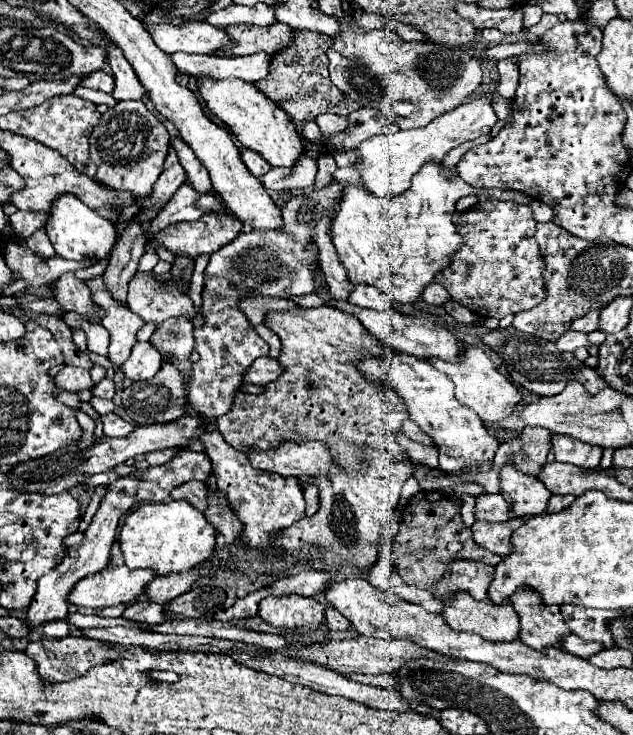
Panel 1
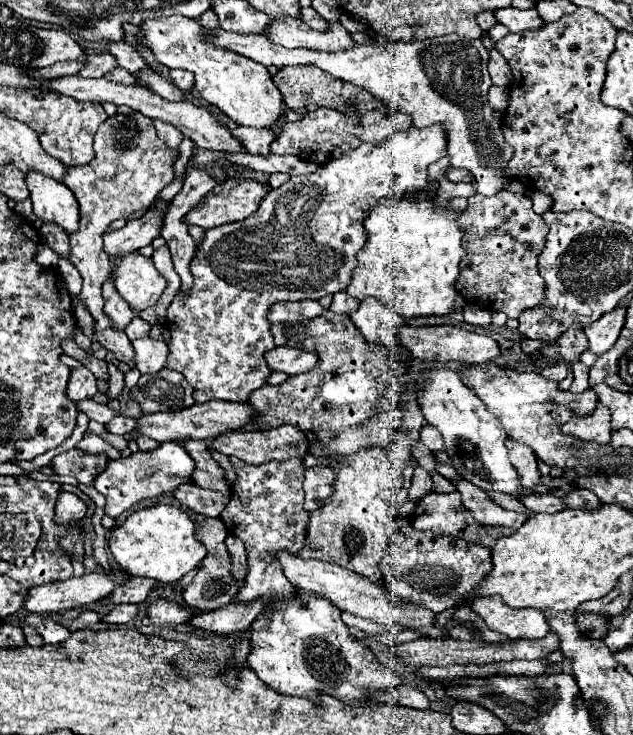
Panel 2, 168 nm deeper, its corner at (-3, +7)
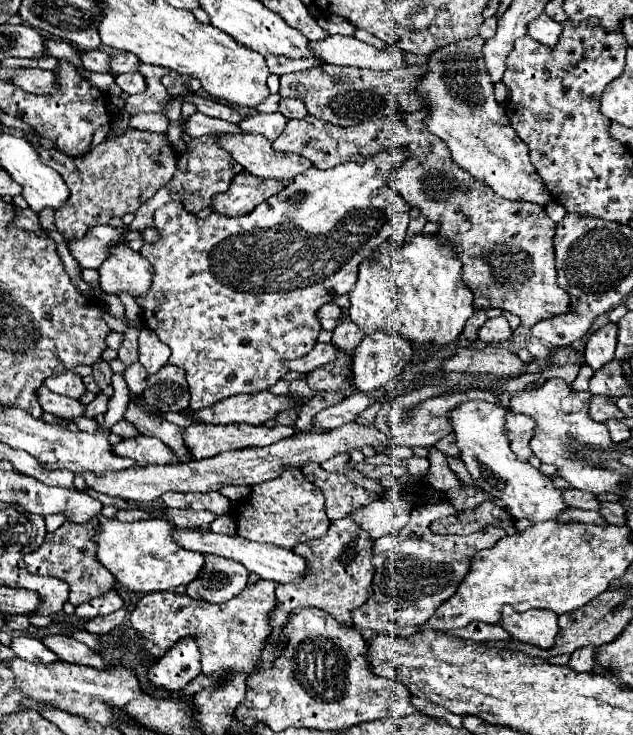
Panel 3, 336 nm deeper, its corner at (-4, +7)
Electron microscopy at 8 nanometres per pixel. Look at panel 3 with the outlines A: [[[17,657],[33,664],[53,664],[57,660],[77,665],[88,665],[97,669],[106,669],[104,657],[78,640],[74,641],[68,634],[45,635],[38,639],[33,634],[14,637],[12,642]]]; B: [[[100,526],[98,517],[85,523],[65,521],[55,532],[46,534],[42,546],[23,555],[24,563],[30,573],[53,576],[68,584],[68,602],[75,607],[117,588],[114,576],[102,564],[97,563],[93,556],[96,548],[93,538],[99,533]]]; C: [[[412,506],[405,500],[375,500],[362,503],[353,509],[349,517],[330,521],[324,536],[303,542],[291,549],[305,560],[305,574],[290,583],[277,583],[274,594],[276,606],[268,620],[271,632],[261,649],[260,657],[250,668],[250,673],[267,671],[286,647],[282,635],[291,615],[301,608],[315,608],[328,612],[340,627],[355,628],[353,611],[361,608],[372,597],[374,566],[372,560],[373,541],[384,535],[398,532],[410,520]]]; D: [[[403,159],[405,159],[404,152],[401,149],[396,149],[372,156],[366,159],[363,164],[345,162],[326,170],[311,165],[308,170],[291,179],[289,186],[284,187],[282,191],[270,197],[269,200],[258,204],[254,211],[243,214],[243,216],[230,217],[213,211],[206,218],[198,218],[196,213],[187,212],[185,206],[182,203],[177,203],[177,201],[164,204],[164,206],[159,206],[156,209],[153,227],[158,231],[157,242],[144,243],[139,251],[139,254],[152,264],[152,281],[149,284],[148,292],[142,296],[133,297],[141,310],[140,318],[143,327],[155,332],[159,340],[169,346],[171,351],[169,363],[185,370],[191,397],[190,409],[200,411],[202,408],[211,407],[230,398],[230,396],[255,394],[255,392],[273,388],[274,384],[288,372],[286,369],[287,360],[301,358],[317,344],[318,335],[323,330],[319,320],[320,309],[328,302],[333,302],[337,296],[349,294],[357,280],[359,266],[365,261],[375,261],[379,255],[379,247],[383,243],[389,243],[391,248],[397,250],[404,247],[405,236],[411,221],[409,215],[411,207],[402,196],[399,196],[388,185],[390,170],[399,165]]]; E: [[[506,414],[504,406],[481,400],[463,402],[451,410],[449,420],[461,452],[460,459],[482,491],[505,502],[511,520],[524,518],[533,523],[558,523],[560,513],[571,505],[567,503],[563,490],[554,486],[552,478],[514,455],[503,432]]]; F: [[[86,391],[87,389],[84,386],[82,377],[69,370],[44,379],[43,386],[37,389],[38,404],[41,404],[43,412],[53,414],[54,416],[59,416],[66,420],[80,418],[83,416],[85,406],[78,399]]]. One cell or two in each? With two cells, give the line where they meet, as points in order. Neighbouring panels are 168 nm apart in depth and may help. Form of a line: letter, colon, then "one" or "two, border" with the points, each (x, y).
A: two, border (40, 641), (50, 649), (59, 659)
B: one
C: two, border (348, 517), (361, 529), (372, 541)
D: one
E: one
F: two, border (43, 385), (61, 395), (77, 399)

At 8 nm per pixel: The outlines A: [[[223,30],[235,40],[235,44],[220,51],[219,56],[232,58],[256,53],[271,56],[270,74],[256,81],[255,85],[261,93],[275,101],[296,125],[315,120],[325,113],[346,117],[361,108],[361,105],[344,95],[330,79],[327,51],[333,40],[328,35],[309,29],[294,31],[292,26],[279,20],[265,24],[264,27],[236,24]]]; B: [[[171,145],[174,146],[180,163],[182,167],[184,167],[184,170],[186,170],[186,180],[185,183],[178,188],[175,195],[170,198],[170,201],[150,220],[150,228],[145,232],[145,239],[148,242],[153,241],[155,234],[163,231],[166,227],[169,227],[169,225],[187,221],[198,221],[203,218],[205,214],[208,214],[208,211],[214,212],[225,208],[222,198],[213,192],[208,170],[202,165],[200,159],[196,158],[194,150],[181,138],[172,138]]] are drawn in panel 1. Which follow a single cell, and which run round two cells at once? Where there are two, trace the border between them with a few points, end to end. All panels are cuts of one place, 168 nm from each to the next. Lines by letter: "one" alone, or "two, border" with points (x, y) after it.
A: two, border (294, 31), (292, 42), (271, 56)
B: two, border (185, 183), (198, 192), (212, 192)

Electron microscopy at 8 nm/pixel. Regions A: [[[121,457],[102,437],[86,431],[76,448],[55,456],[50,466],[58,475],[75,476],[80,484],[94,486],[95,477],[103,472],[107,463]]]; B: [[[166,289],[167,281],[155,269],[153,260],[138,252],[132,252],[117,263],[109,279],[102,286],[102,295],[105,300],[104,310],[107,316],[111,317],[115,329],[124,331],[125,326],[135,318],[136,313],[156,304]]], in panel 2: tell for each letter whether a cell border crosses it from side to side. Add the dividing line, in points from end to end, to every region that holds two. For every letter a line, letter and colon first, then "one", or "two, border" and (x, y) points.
A: two, border (76, 448), (86, 453), (98, 454), (103, 452), (108, 461)
B: two, border (113, 272), (114, 288), (136, 312)

